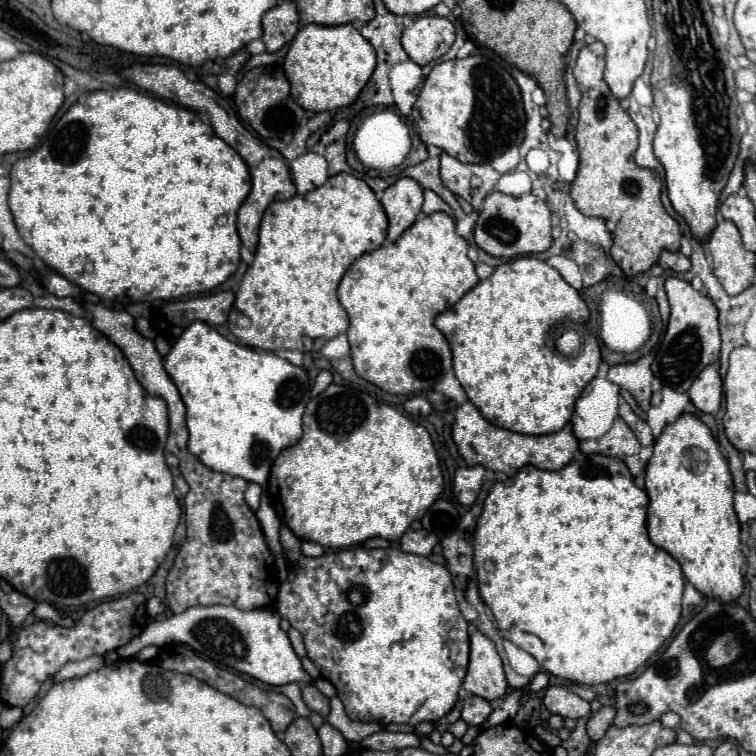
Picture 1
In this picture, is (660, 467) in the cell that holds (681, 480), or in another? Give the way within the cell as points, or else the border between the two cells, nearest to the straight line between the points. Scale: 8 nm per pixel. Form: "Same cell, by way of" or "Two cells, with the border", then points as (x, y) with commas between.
Same cell, by way of (669, 472)

